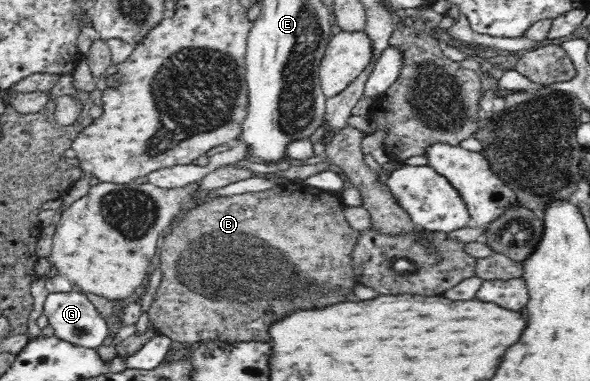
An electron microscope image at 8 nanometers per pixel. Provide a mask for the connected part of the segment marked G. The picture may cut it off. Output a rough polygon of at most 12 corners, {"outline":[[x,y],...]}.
{"outline":[[80,291],[48,293],[43,314],[65,342],[99,348],[103,317]]}

